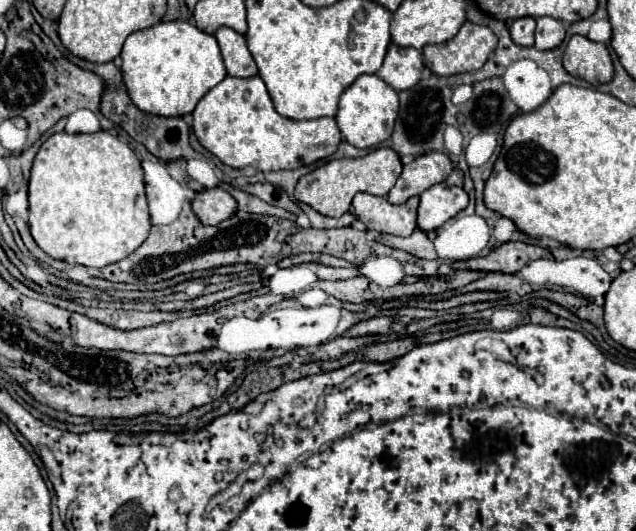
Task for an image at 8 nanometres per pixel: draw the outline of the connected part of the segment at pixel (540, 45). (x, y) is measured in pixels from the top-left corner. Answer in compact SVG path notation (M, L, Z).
M550 16L538 18L538 26L536 26L536 48L538 50L552 50L560 46L564 36L566 36L566 30L560 20L550 18Z

